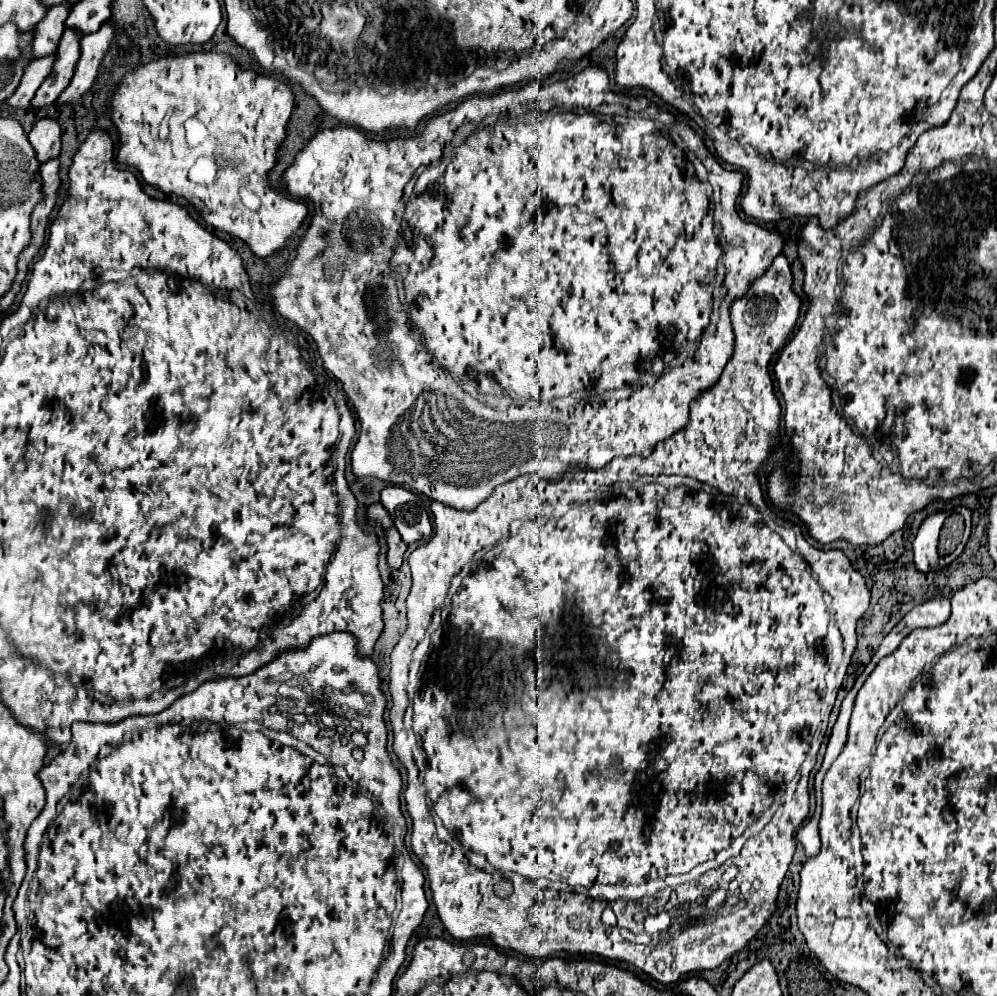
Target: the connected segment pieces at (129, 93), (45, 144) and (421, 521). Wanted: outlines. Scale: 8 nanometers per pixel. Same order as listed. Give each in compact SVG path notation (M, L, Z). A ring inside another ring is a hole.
M190 52L152 60L126 74L124 80L116 84L114 94L110 96L108 118L118 130L116 160L120 164L134 166L142 174L144 182L158 188L160 192L186 198L210 226L240 238L258 258L266 258L280 252L288 244L290 236L302 226L308 214L306 202L282 196L268 182L268 172L278 162L278 150L286 138L286 124L292 116L292 110L294 92L280 80L240 68L236 60L228 54ZM192 116L204 122L210 130L210 136L196 148L190 148L184 140L184 122ZM198 156L216 156L218 160L218 176L216 182L210 186L194 184L186 176ZM224 160L238 160L240 164L236 168L230 168L224 164Z
M42 118L34 124L28 140L36 152L36 160L40 164L56 158L60 154L60 126L52 118Z
M386 486L382 490L384 508L394 520L396 530L400 532L406 544L430 538L432 526L424 502L418 494L402 488L402 486Z

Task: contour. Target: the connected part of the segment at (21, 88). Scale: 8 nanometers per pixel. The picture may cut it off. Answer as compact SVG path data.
M46 56L46 58L40 58L36 62L30 62L24 68L24 74L20 78L20 84L18 84L16 92L10 98L6 98L6 104L14 106L14 108L28 108L36 88L44 82L44 78L50 72L52 60L54 60L54 56Z

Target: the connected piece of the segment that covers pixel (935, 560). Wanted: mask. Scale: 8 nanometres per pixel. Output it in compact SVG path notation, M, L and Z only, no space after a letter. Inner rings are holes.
M957 506L954 508L954 512L963 517L965 530L960 544L948 555L948 558L940 558L940 556L938 556L936 544L938 544L940 528L942 528L944 520L950 516L950 512L932 514L932 516L928 516L928 518L924 520L924 524L920 526L918 536L914 538L914 566L916 566L918 572L926 574L926 572L934 572L934 570L945 568L964 551L972 531L972 510L965 506Z

